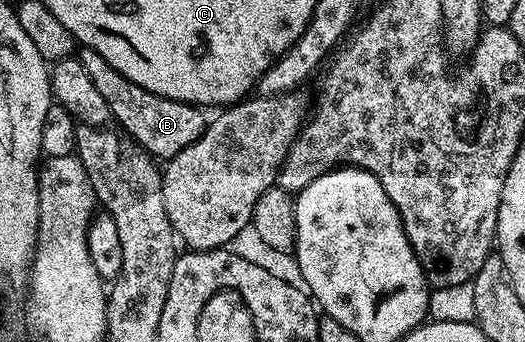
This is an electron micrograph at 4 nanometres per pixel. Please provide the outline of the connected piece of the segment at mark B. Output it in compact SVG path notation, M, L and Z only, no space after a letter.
M81 47L78 52L78 59L82 70L86 70L86 78L94 82L94 87L98 89L98 94L106 102L110 110L112 120L131 139L135 140L149 156L153 158L167 158L186 150L208 129L209 117L204 116L205 109L195 104L178 102L170 98L162 98L158 94L150 94L150 90L142 90L138 82L130 82L130 78L122 78L102 54L93 48Z

